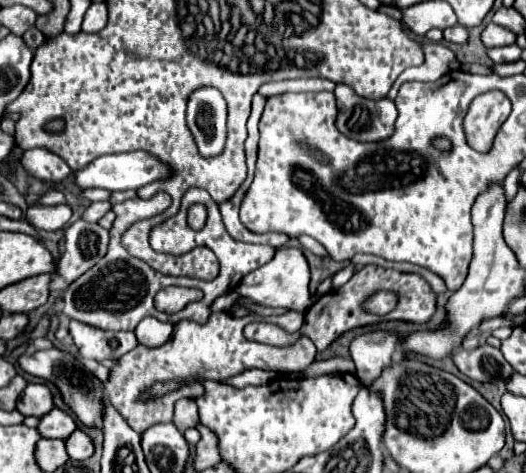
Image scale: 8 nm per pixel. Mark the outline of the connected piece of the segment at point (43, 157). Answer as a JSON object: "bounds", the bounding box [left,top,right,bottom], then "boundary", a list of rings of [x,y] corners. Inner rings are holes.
{"bounds":[22,148,72,183],"boundary":[[[46,148],[28,149],[22,153],[22,167],[28,175],[34,179],[40,179],[44,183],[60,183],[64,181],[72,169],[66,165],[62,157],[58,157]]]}

